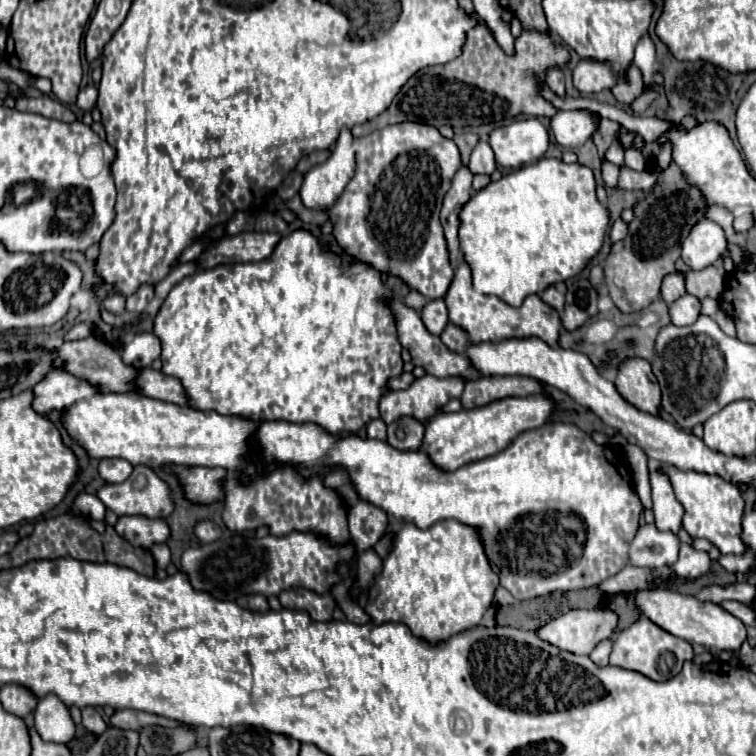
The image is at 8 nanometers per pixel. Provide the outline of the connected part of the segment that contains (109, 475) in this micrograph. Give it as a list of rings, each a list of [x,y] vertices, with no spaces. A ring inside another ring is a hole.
[[[104,458],[98,464],[98,474],[104,482],[110,482],[110,484],[124,482],[132,474],[132,464],[122,458]]]

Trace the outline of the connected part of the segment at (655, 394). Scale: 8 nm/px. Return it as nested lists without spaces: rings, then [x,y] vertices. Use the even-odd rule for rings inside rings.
[[[626,358],[618,366],[618,376],[614,382],[616,390],[636,406],[648,414],[656,414],[660,410],[660,386],[650,370],[650,364],[644,358]]]

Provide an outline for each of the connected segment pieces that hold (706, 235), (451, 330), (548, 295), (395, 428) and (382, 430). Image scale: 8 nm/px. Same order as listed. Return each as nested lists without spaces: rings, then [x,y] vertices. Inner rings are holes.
[[[704,218],[690,230],[688,238],[682,244],[682,260],[692,270],[702,270],[712,266],[726,252],[726,236],[722,226]]]
[[[448,324],[446,330],[442,332],[442,342],[446,344],[448,350],[456,352],[456,354],[466,354],[466,348],[468,348],[468,336],[462,328],[454,326],[454,324]]]
[[[560,282],[560,284],[554,284],[554,286],[546,288],[546,290],[540,294],[540,298],[542,298],[548,306],[552,306],[554,310],[558,310],[558,312],[562,314],[562,310],[564,310],[564,294],[566,294],[566,286]]]
[[[400,418],[388,426],[388,444],[404,452],[418,450],[422,444],[422,434],[424,426],[420,422],[414,422],[414,418]]]
[[[378,418],[378,420],[372,420],[368,426],[366,426],[366,434],[370,438],[378,438],[382,442],[386,442],[386,424]]]

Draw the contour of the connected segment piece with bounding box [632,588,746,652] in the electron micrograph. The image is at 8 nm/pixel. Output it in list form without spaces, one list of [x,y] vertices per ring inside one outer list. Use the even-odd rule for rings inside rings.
[[[670,588],[636,590],[632,594],[632,598],[634,598],[636,610],[642,616],[650,618],[656,626],[660,626],[662,630],[666,630],[682,640],[696,642],[700,646],[714,648],[714,650],[728,650],[728,652],[730,650],[736,652],[740,648],[740,644],[746,640],[746,626],[714,602],[708,602],[708,600],[702,602],[696,596],[686,596],[686,594],[674,592]]]

